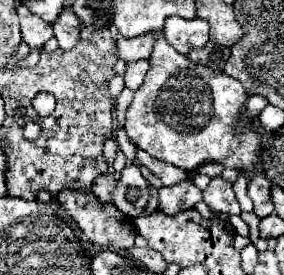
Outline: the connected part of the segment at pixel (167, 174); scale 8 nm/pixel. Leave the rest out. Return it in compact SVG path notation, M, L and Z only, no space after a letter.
M141 149L137 151L137 161L139 161L141 165L145 165L155 177L159 177L163 185L181 183L181 181L187 179L185 171L181 171L179 167L173 167L171 163L165 163L165 161L161 161L161 159L155 159L155 157L151 157L149 153L145 153L145 151L141 151Z

